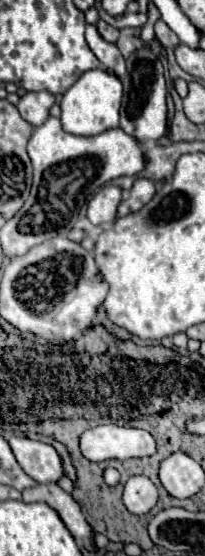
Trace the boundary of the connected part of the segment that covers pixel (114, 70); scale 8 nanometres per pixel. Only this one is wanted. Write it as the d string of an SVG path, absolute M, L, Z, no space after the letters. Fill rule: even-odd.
M87 26L87 44L91 48L91 52L97 56L97 60L103 64L103 68L111 74L115 74L117 78L123 78L125 76L125 58L121 56L121 52L117 50L117 46L105 42L99 34L97 34L97 28L95 26Z

